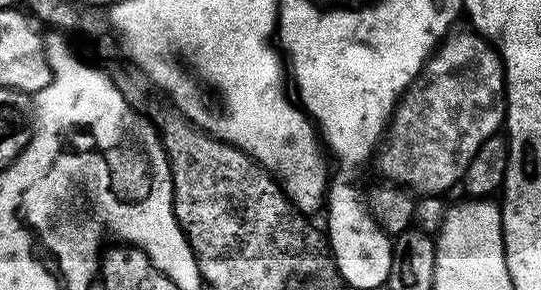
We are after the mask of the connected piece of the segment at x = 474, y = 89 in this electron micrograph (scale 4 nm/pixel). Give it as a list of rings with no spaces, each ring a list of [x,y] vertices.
[[[464,24],[458,28],[452,28],[447,31],[443,41],[435,48],[434,54],[423,63],[423,70],[412,80],[411,85],[403,91],[403,97],[395,104],[395,109],[391,111],[391,116],[387,124],[386,130],[383,132],[382,138],[379,139],[379,145],[373,155],[373,166],[376,166],[387,180],[394,180],[398,185],[407,187],[412,192],[424,194],[442,195],[443,190],[447,190],[450,186],[458,187],[463,180],[463,173],[468,164],[473,160],[473,156],[477,152],[477,148],[481,148],[481,144],[485,144],[487,138],[492,137],[496,133],[495,130],[504,125],[505,122],[505,87],[503,85],[503,59],[499,57],[499,51],[484,35],[470,25]]]

